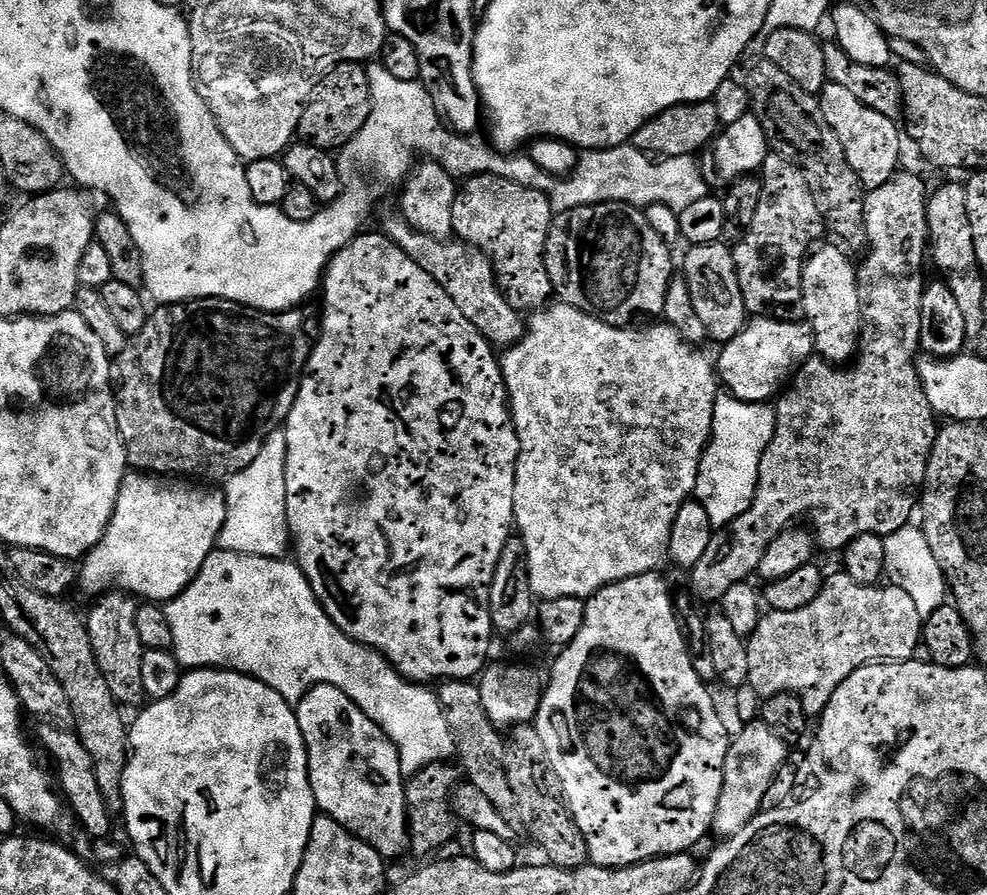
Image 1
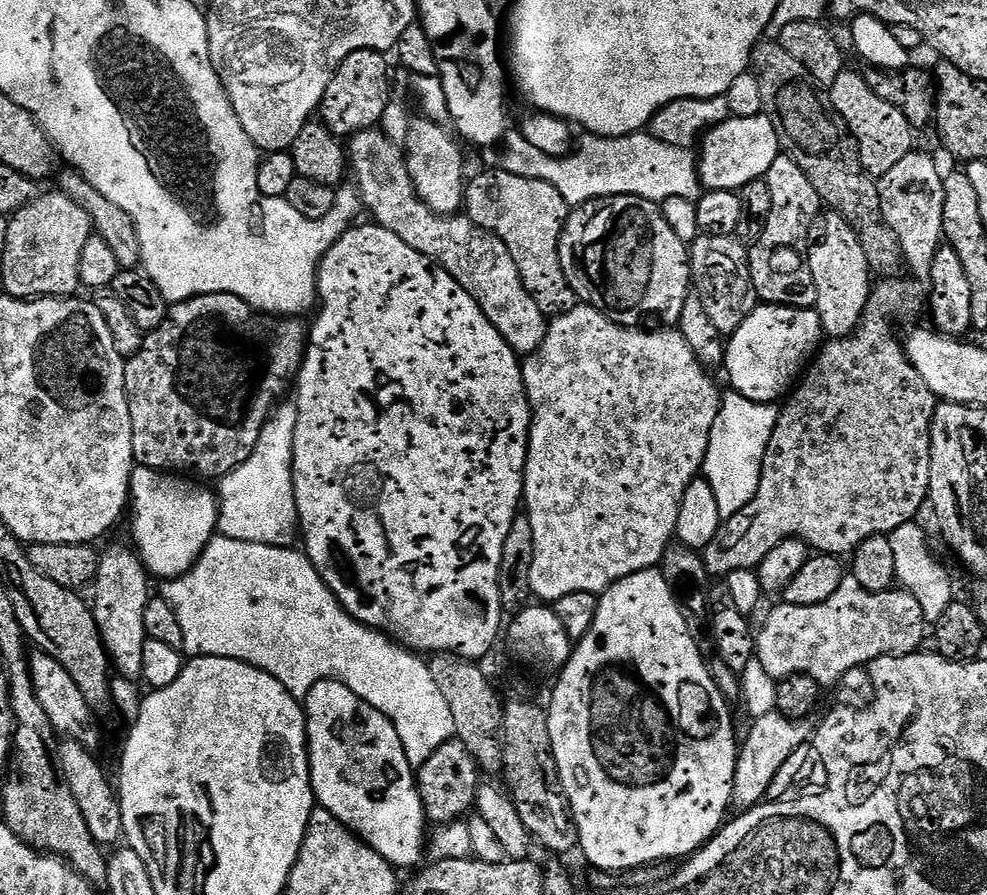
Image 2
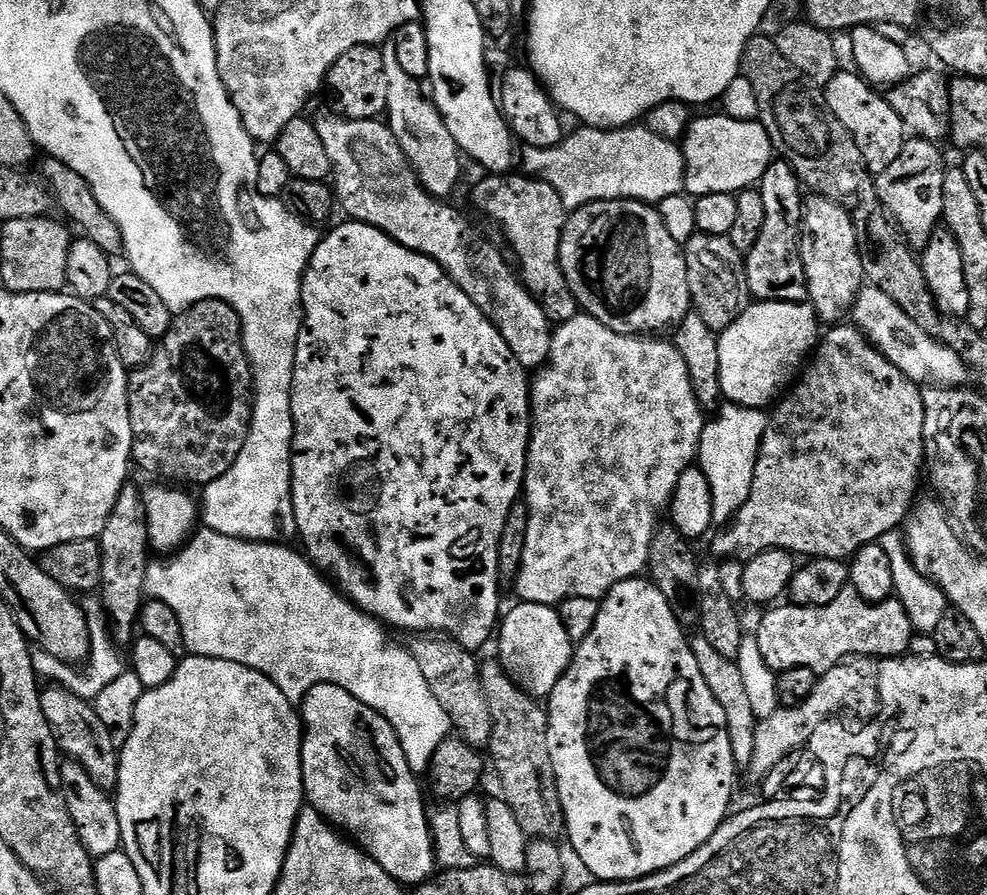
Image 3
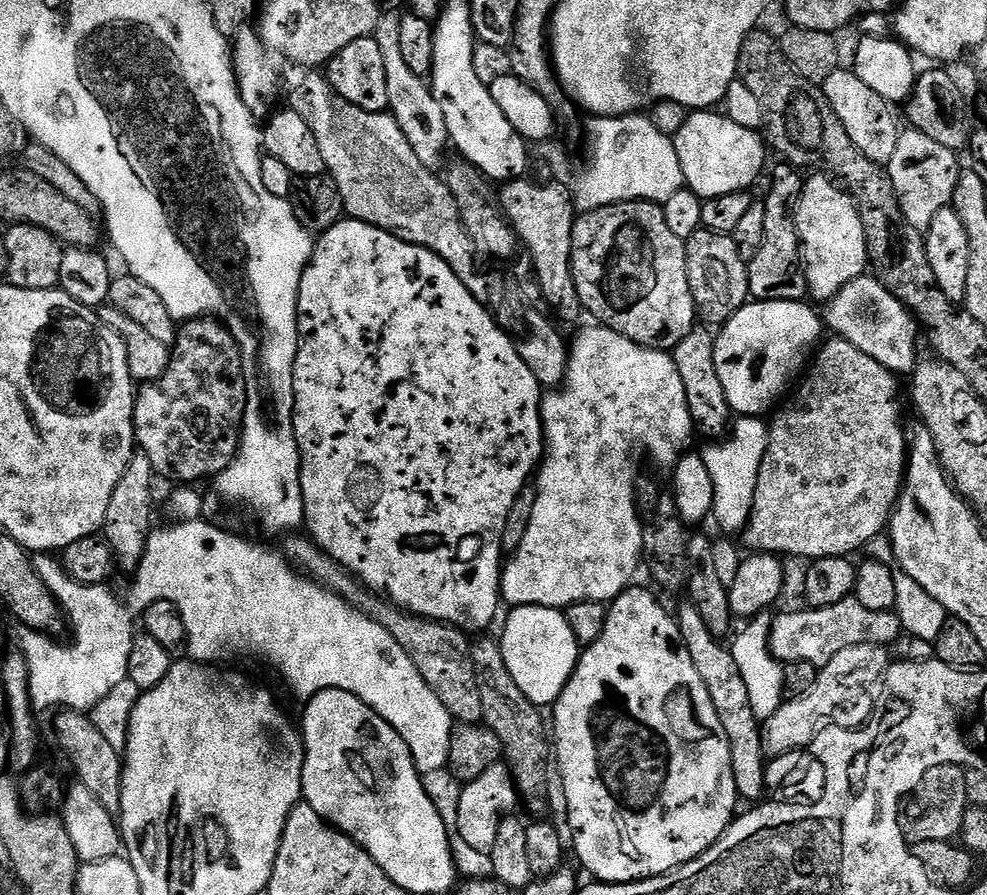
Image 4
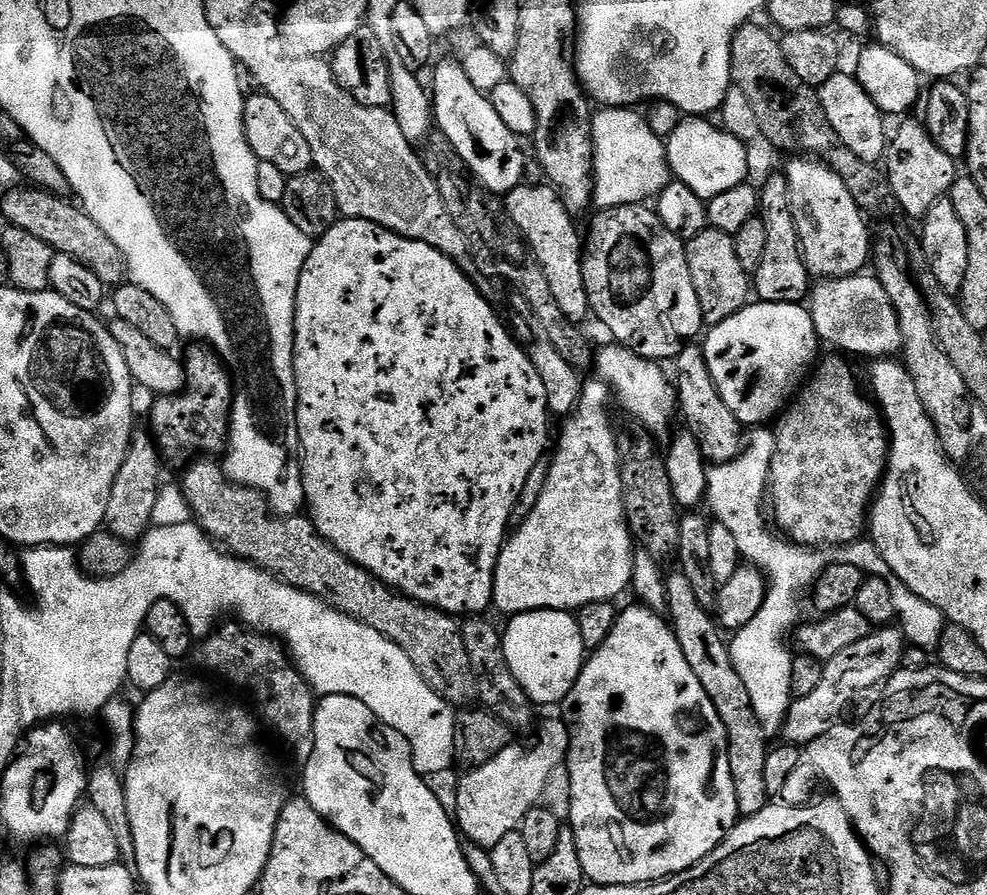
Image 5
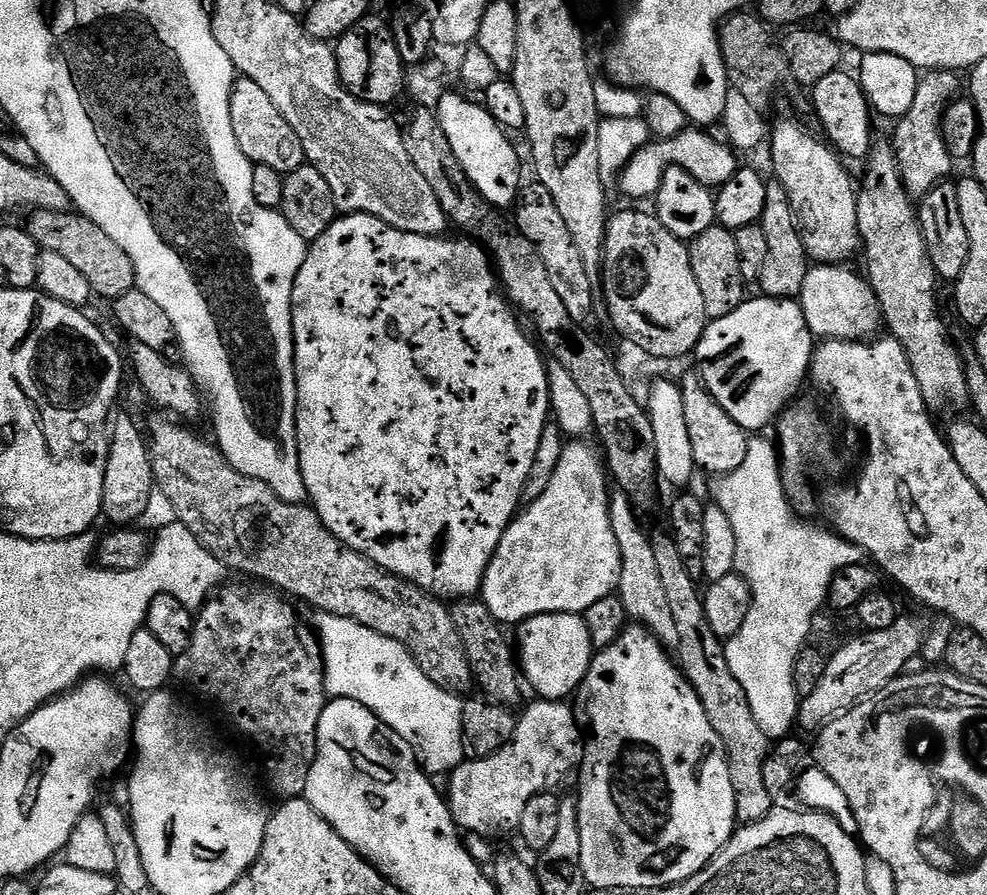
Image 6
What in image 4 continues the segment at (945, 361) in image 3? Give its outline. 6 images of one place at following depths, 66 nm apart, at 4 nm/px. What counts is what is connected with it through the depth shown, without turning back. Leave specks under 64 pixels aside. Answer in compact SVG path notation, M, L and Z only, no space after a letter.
M865 274L847 284L834 299L827 301L826 308L828 308L828 316L826 312L827 327L829 324L836 331L833 333L839 339L850 342L850 346L858 346L858 350L862 350L862 354L870 354L870 358L874 358L874 362L886 366L891 372L897 374L915 372L918 363L918 355L916 356L918 325L912 313L905 308L904 303L898 298L894 298L894 294L890 294L890 290L886 290L886 286L880 283L875 275Z

